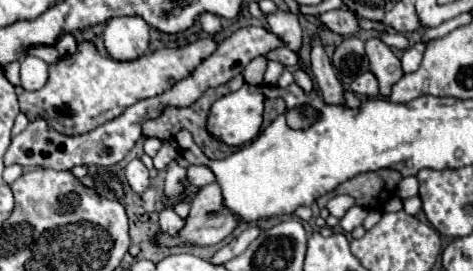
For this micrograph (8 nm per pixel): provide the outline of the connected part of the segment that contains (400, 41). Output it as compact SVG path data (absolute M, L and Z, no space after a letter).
M381 32L379 38L381 38L381 42L385 42L385 44L391 46L391 48L401 48L401 50L405 50L405 48L409 46L407 38L405 38L403 34L399 34L399 32Z

